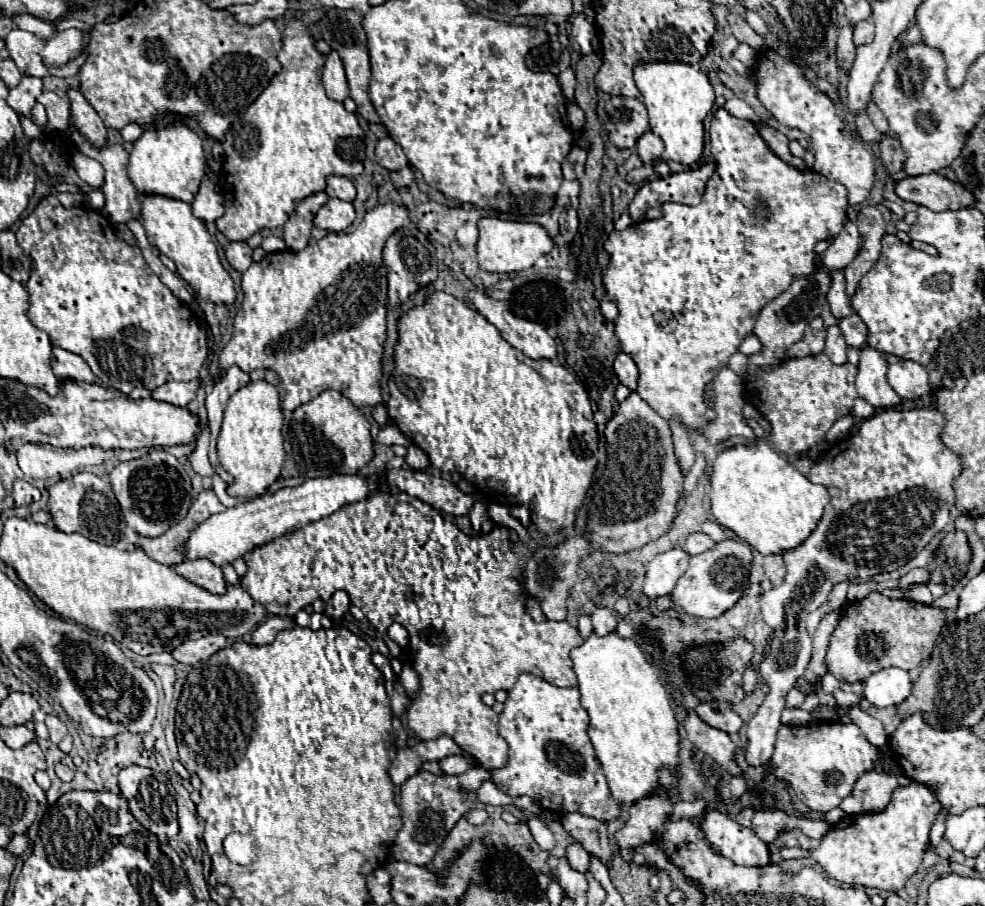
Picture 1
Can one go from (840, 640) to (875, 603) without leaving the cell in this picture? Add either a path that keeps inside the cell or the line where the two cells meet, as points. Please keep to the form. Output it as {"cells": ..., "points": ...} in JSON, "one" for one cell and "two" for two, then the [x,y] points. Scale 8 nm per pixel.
{"cells":"one","points":[[853,614]]}

